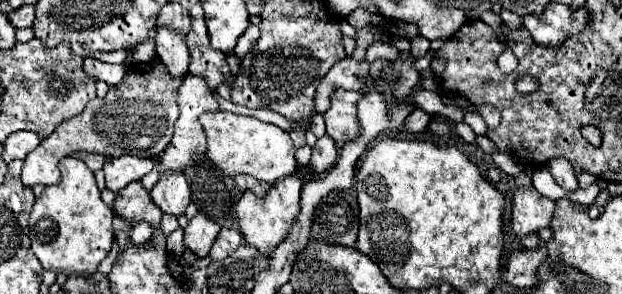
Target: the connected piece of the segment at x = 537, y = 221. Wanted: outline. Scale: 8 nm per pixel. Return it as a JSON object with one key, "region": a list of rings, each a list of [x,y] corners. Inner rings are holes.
{"region":[[[534,187],[516,189],[512,203],[512,229],[516,237],[524,239],[530,233],[550,225],[554,213],[554,201],[540,195]]]}

